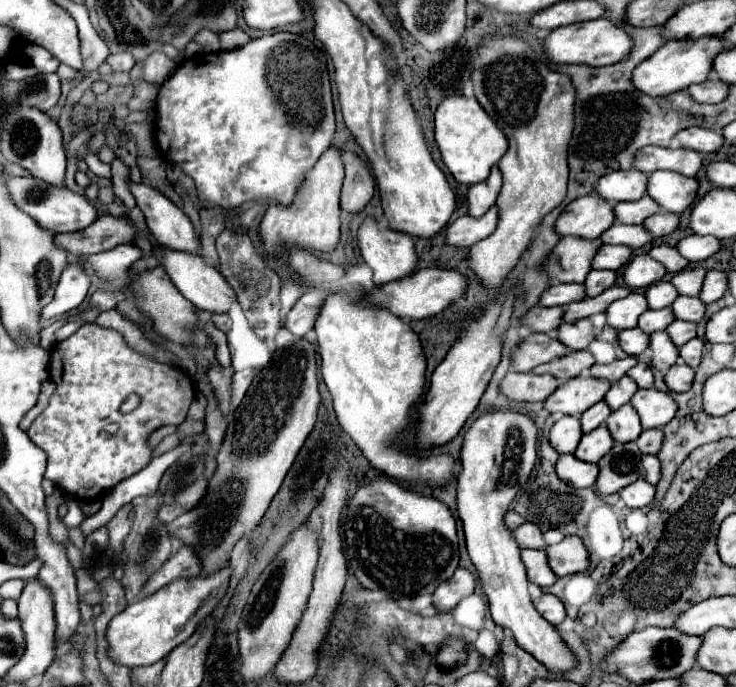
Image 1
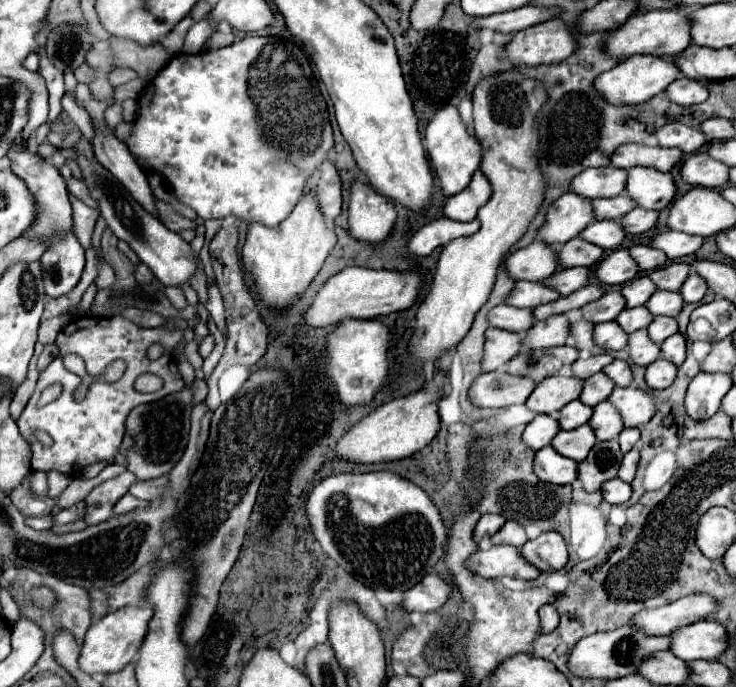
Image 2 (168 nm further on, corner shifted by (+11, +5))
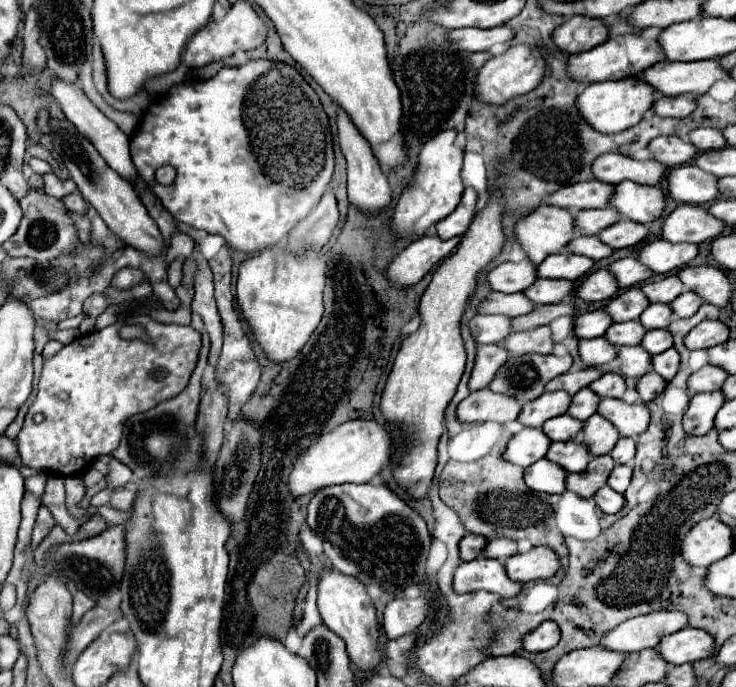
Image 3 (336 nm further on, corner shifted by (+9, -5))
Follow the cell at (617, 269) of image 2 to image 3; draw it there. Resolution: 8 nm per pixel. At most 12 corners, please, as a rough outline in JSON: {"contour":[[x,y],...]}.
{"contour":[[602,268],[584,278],[576,296],[586,302],[610,300],[618,284]]}

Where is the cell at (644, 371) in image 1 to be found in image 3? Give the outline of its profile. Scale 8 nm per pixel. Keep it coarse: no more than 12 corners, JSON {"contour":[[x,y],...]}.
{"contour":[[604,374],[588,386],[600,398],[622,398],[620,374]]}

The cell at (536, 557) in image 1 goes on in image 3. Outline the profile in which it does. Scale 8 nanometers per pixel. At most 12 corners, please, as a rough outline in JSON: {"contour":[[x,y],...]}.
{"contour":[[474,558],[456,568],[454,592],[514,598],[522,584],[502,562]]}

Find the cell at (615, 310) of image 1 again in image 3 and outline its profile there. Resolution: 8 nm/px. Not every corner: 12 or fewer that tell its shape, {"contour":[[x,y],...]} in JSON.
{"contour":[[602,310],[586,312],[574,320],[578,338],[604,336],[610,316]]}

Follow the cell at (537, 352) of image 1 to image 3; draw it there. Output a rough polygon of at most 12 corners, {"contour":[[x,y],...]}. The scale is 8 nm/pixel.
{"contour":[[498,344],[476,348],[468,388],[482,390],[508,360]]}

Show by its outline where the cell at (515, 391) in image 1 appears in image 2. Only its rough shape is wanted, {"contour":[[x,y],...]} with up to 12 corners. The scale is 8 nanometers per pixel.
{"contour":[[484,372],[470,386],[472,404],[524,404],[536,382]]}

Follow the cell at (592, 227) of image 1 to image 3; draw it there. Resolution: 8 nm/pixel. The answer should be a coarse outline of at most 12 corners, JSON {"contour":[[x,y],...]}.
{"contour":[[542,204],[514,234],[538,266],[576,236],[570,210]]}

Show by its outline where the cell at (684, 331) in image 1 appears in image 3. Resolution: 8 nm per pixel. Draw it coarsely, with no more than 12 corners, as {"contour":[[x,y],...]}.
{"contour":[[648,330],[642,348],[660,354],[674,344],[668,330]]}

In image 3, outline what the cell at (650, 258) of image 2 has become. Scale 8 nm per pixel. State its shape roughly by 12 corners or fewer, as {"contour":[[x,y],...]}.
{"contour":[[636,258],[608,266],[620,288],[646,282],[652,272]]}

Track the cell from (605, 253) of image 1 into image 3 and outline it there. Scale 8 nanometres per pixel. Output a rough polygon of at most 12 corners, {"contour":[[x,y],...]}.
{"contour":[[560,252],[536,268],[538,278],[576,280],[592,268],[586,256]]}

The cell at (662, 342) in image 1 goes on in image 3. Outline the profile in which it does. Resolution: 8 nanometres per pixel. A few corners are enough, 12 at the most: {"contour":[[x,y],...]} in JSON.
{"contour":[[620,346],[622,376],[640,378],[652,370],[652,356],[640,346]]}

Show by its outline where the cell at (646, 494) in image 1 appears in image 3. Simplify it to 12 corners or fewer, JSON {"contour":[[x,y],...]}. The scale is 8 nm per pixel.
{"contour":[[604,486],[594,500],[604,514],[616,514],[624,496]]}

